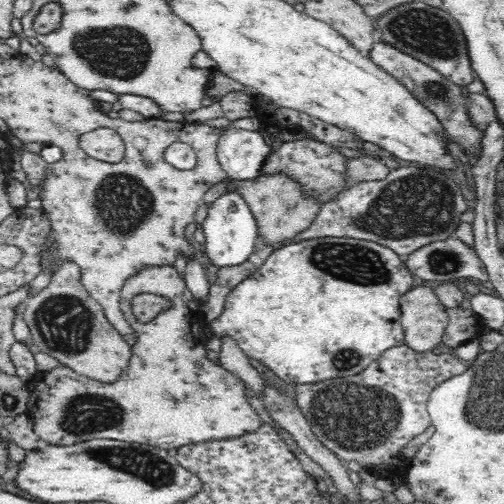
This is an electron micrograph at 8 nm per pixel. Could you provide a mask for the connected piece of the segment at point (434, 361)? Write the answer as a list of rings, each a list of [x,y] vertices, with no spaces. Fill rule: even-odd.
[[[400,346],[396,350],[388,350],[380,360],[372,362],[364,372],[350,376],[350,378],[330,378],[320,380],[314,384],[290,384],[288,388],[294,388],[294,394],[290,394],[292,404],[298,408],[298,414],[310,424],[310,430],[330,454],[340,458],[344,464],[358,462],[362,468],[368,468],[372,474],[378,474],[382,478],[400,478],[400,484],[408,480],[410,484],[410,468],[412,462],[406,460],[404,448],[422,434],[428,426],[432,426],[432,418],[428,408],[428,396],[430,392],[446,382],[448,378],[464,374],[468,368],[462,364],[456,354],[444,352],[442,356],[436,356],[432,352],[428,354],[414,354],[408,350],[408,346]]]

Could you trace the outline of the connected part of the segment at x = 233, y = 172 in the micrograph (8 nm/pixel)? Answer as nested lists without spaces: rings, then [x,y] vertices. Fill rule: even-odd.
[[[228,122],[224,128],[218,128],[214,154],[226,178],[232,182],[246,182],[260,176],[262,162],[272,150],[258,132],[242,130]]]

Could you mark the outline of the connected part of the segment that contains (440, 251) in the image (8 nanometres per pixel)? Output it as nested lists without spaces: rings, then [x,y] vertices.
[[[456,234],[448,236],[444,240],[436,240],[436,242],[430,242],[430,244],[416,248],[412,254],[408,254],[406,264],[412,270],[412,274],[422,278],[422,280],[438,280],[438,282],[468,280],[468,278],[476,278],[482,282],[490,280],[490,272],[486,268],[486,262],[478,256],[476,248],[464,244],[460,238],[456,238]]]

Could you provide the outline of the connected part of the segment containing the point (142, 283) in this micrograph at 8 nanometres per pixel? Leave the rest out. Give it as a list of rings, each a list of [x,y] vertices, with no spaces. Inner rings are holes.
[[[174,266],[152,268],[138,278],[132,278],[124,284],[120,294],[120,312],[124,320],[136,330],[134,356],[124,374],[116,382],[96,382],[76,374],[70,366],[62,364],[50,372],[40,372],[36,380],[28,384],[30,390],[30,406],[28,416],[32,420],[32,428],[38,438],[52,446],[74,446],[90,440],[122,440],[130,444],[148,444],[160,450],[180,450],[192,444],[214,444],[214,442],[232,442],[236,438],[244,438],[248,434],[256,434],[264,422],[256,408],[252,408],[248,400],[248,386],[226,372],[222,366],[208,360],[208,322],[202,316],[200,302],[192,298],[186,288],[186,282],[178,276]],[[140,294],[156,294],[168,298],[174,308],[160,314],[150,324],[140,324],[132,312],[132,298]]]

